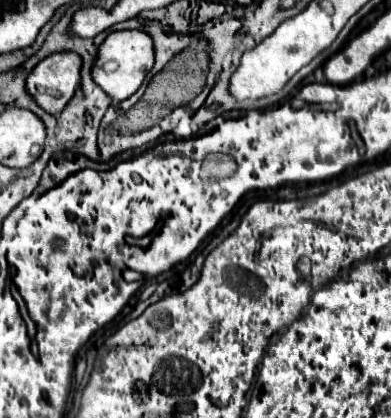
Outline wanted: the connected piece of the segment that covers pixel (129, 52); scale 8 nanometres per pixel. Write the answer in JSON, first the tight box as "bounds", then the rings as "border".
{"bounds":[92,31,154,101],"border":[[[114,31],[98,47],[98,55],[92,65],[92,81],[114,101],[122,101],[136,93],[154,65],[152,39],[144,31]]]}

